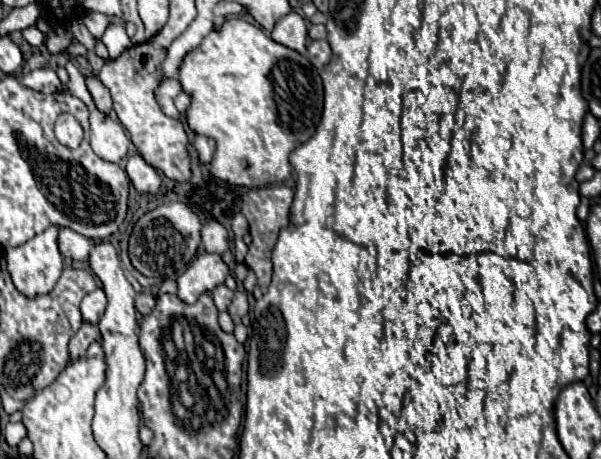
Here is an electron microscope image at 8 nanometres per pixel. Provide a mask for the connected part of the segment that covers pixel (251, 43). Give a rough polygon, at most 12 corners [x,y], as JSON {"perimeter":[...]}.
{"perimeter":[[242,17],[184,57],[212,175],[266,187],[320,123],[304,55]]}

